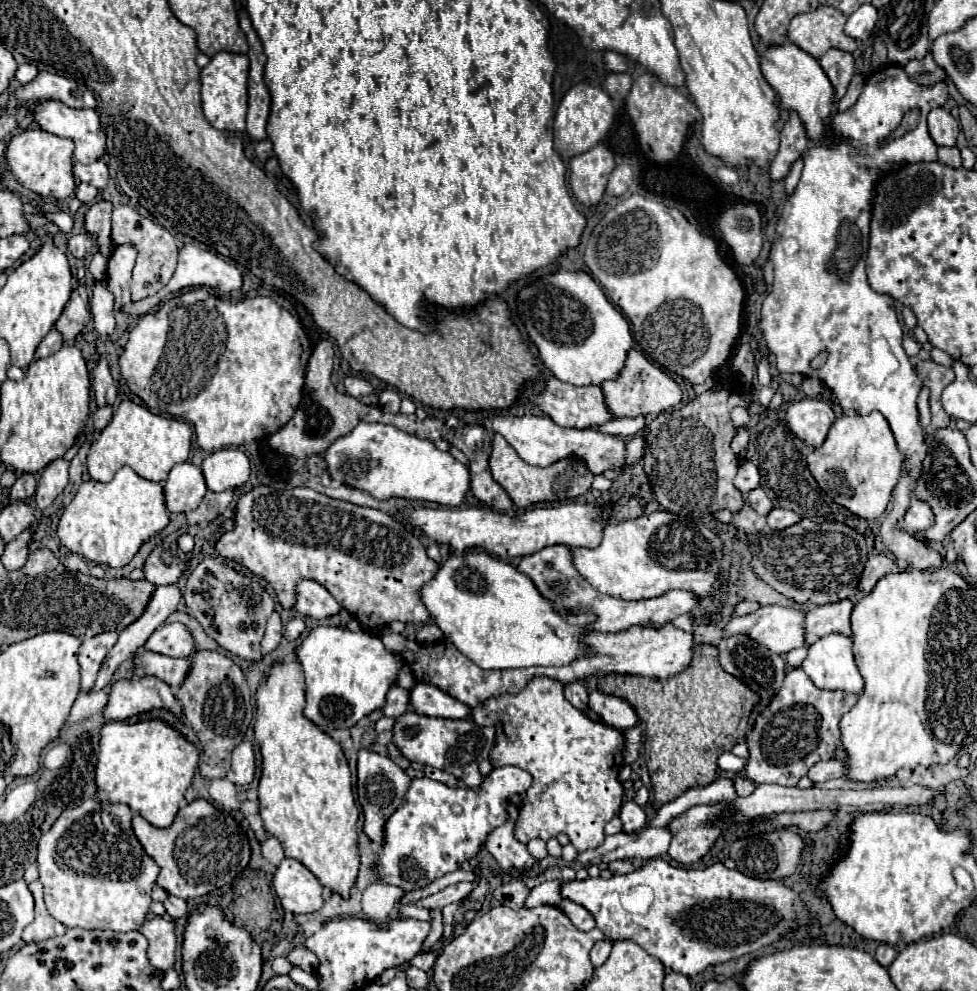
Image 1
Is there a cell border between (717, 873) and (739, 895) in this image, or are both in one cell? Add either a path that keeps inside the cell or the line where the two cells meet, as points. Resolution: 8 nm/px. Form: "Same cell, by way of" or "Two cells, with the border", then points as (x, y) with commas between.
Same cell, by way of (728, 884)

